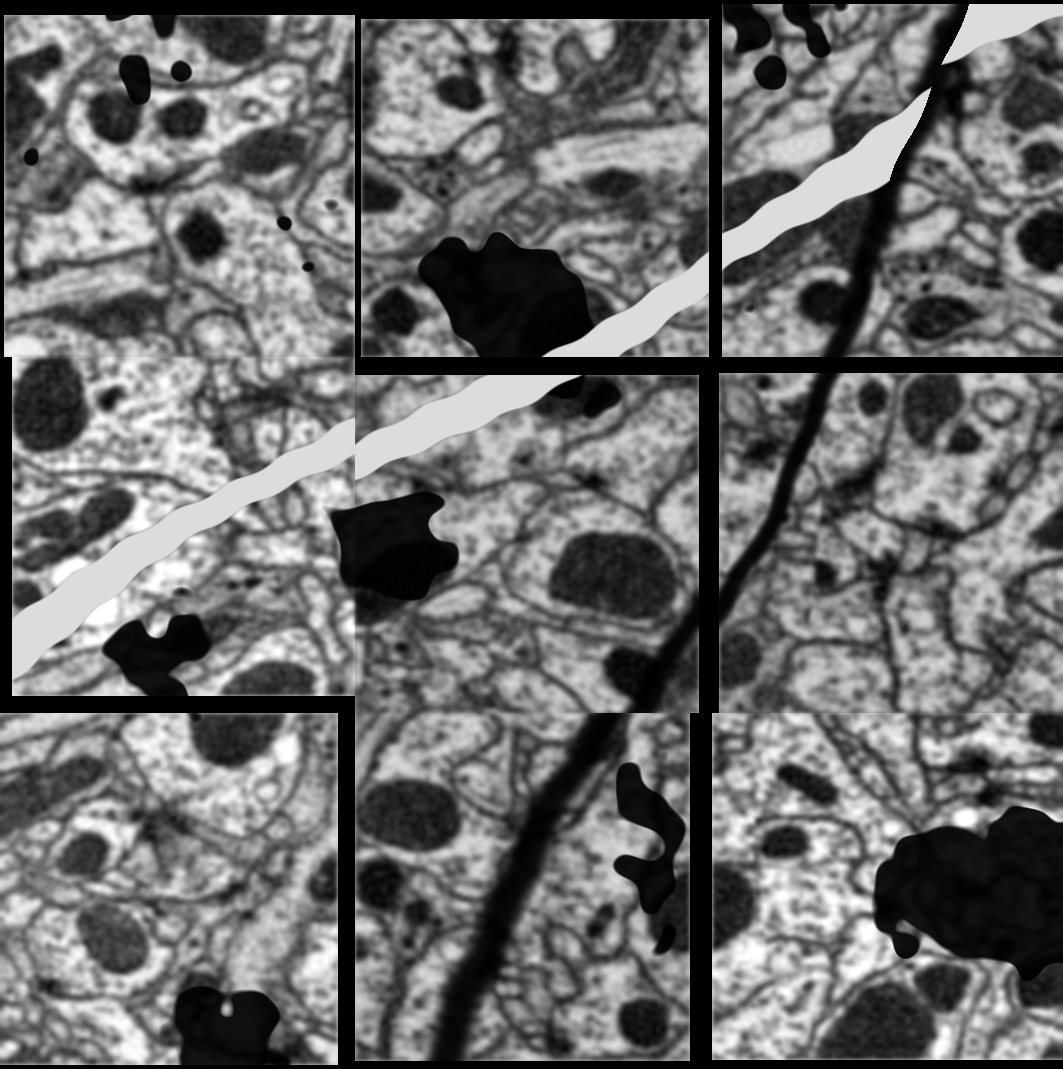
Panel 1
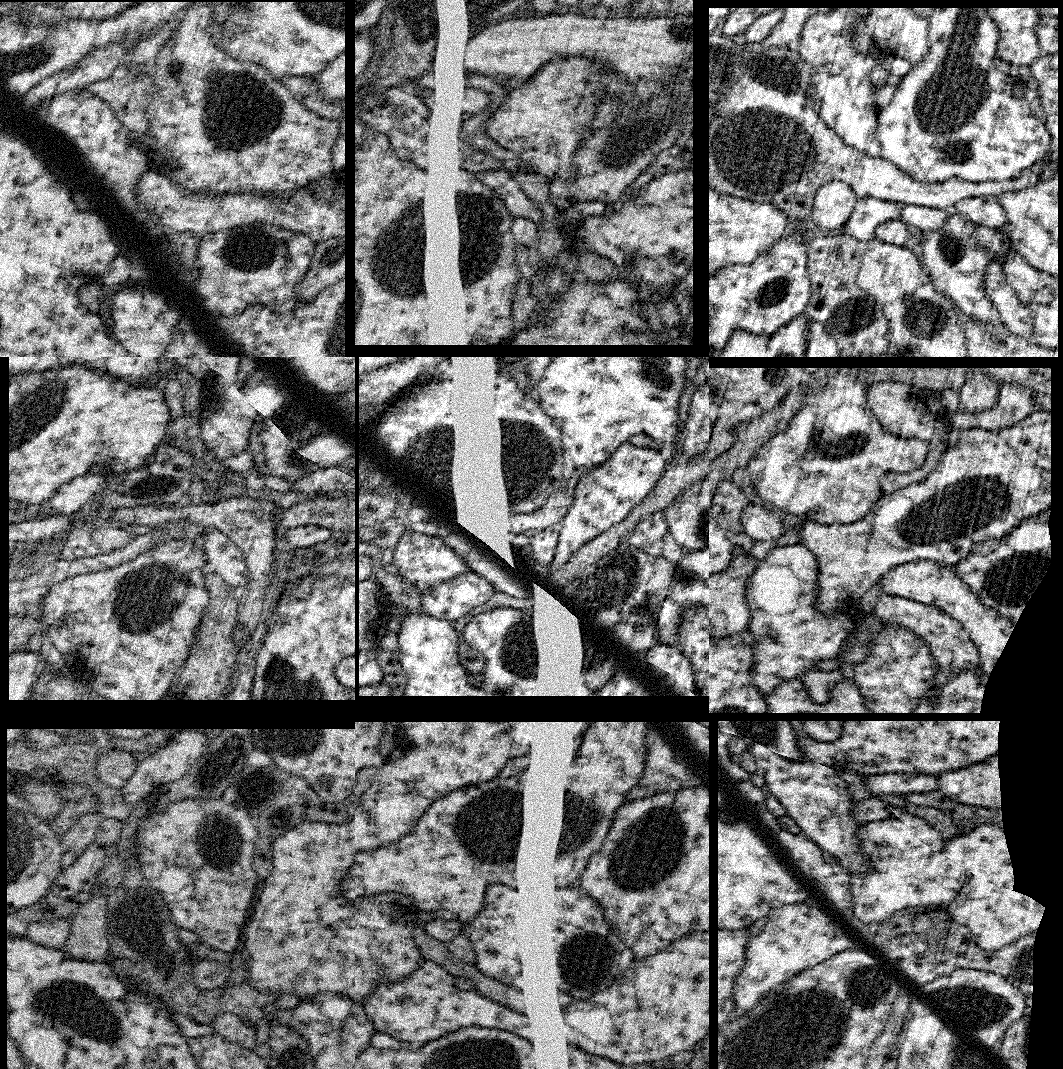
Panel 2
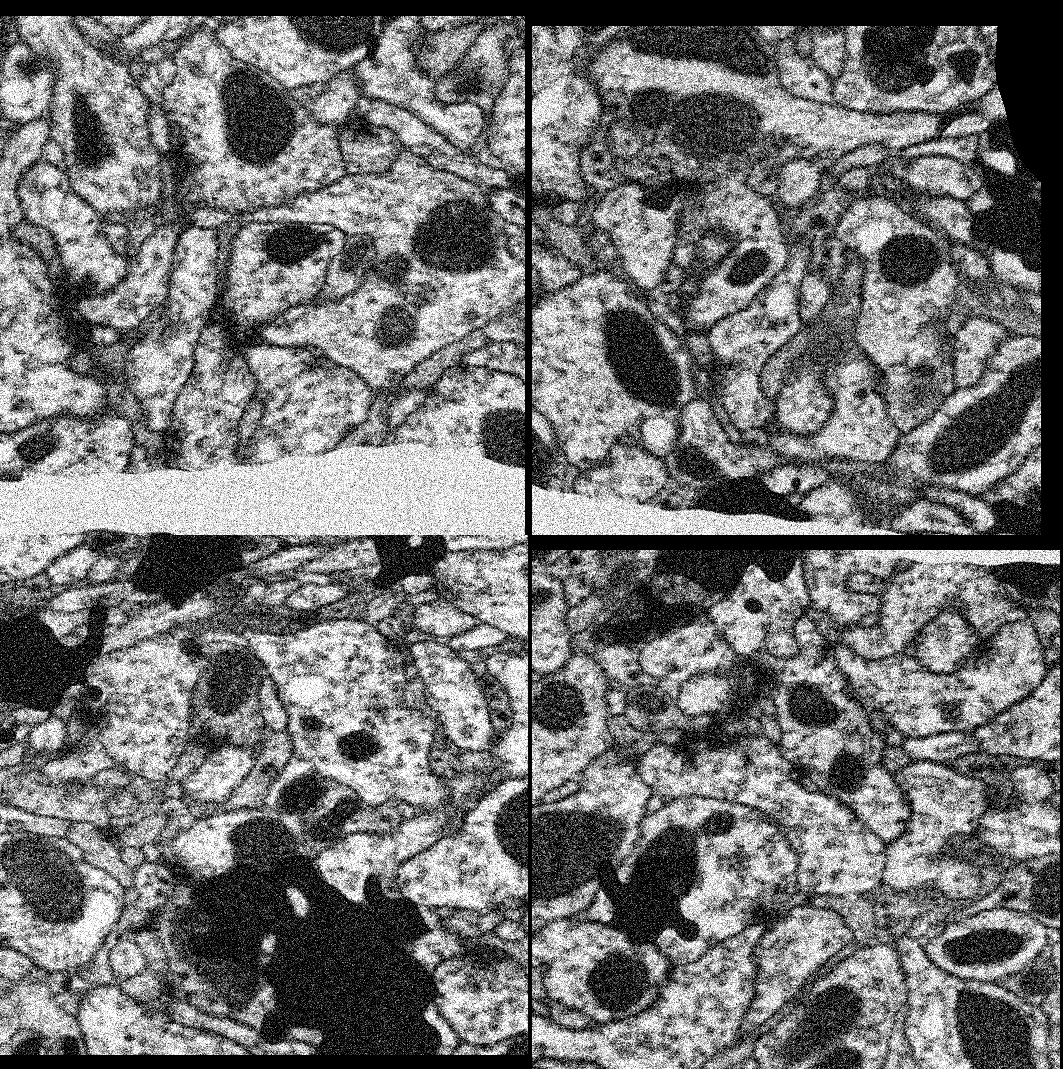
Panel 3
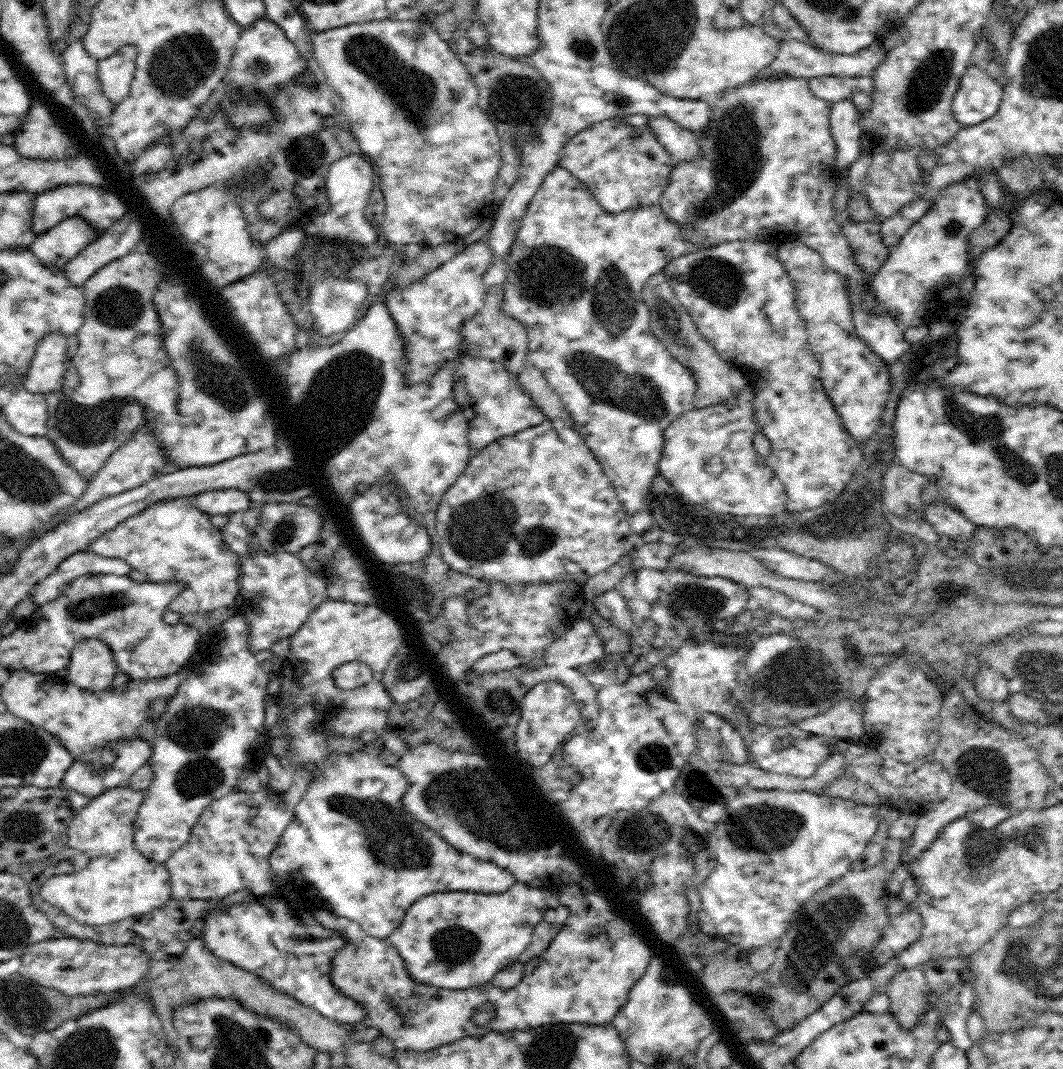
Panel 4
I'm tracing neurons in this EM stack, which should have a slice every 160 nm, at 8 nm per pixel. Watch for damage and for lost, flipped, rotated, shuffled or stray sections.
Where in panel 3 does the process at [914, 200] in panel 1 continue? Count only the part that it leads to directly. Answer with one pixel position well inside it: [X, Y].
[799, 180]

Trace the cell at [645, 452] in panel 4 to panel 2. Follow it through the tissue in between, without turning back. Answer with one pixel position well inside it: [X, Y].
[411, 279]

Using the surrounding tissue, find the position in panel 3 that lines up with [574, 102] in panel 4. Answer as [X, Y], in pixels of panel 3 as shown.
[411, 84]

